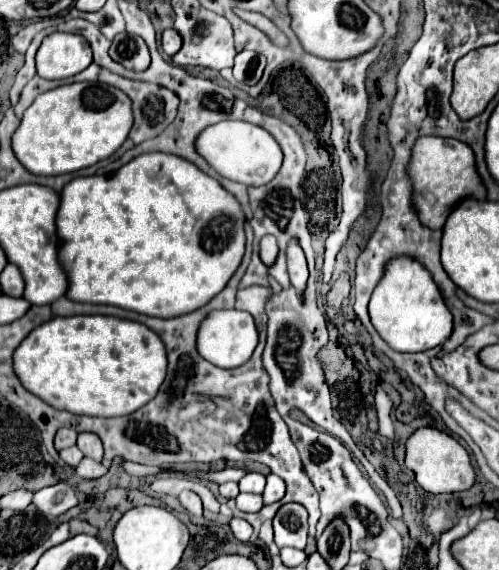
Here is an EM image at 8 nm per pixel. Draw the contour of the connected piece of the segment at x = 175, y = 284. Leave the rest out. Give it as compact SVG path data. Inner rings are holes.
M146 153L146 155L134 157L130 163L120 167L114 175L106 175L106 177L102 177L102 175L76 177L62 189L60 197L62 197L62 201L60 201L60 209L58 209L56 227L58 227L60 241L62 241L60 259L62 259L62 265L66 267L68 279L70 279L70 287L68 287L66 295L72 301L106 303L106 305L116 305L116 307L122 307L122 309L132 309L136 313L162 317L162 319L178 317L178 315L192 313L192 311L204 307L212 297L216 297L226 287L226 283L230 281L230 277L236 273L236 269L242 263L244 249L246 249L246 235L244 235L246 215L244 215L240 203L216 179L212 179L206 173L202 173L194 163L190 163L190 161L186 161L186 159L182 159L178 155Z

